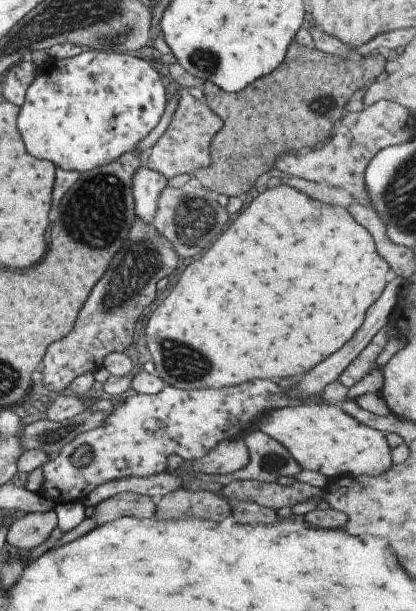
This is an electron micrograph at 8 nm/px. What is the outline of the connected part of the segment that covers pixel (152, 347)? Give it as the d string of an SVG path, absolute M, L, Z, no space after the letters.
M287 184L267 188L265 193L260 193L253 198L249 207L226 229L227 231L225 230L213 243L213 247L203 253L201 259L195 259L193 263L187 265L173 291L151 313L145 327L147 349L155 365L155 373L166 385L172 385L177 389L227 389L227 387L237 387L237 383L243 385L245 381L251 379L297 378L306 374L319 362L337 353L353 337L361 327L366 311L381 297L391 275L389 265L377 251L373 236L353 214L349 213L347 208L311 199Z

